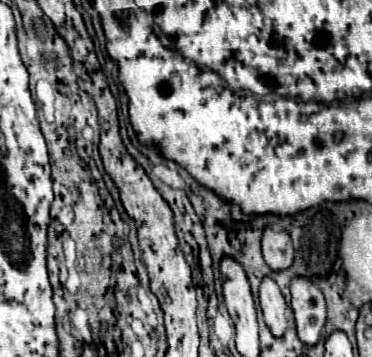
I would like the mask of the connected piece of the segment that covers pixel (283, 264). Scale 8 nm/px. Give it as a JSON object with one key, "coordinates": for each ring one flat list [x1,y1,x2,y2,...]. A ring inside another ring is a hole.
{"coordinates":[[271,231,263,233,263,257,271,271,285,271,293,263,293,245,287,237,287,231]]}

